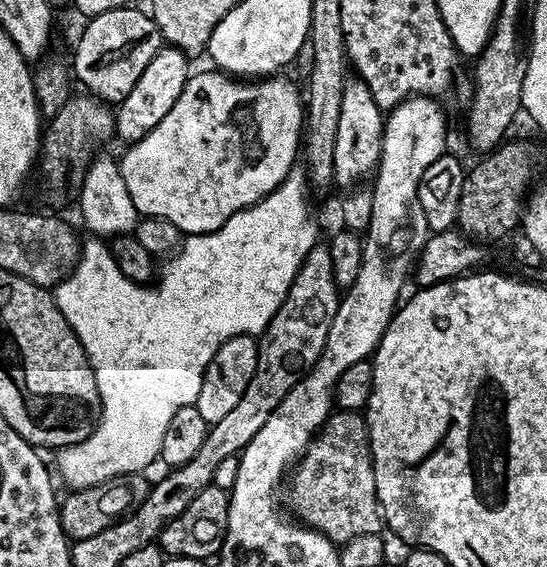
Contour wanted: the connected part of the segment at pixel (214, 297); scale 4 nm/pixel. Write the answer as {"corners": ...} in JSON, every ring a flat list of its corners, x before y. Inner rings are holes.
{"corners":[[294,170,290,172,281,185,271,194,267,194,262,200,244,208,242,212,236,212,223,226,219,226,214,232,203,232,200,234,189,234,184,237,183,243,176,253,168,257,166,268,162,267,159,272,159,279,156,281,157,288,149,284,136,284,131,278,127,278,115,262,110,245,101,238,89,238,81,245,81,257,77,260,77,265,73,267,73,273,66,278,55,289,55,299,63,318,75,330,83,350,93,367,95,382,99,388,99,398,101,399,101,414,97,422,97,429,88,436,81,444,72,444,70,448,60,449,57,460,57,468,61,471,61,476,70,485,70,489,86,488,102,484,105,480,116,480,118,476,128,476,130,474,141,474,146,471,152,460,156,461,161,455,163,446,163,433,167,431,167,422,178,410,183,410,183,406,196,404,199,398,199,386,203,386,203,374,215,358,219,346,236,336,260,337,265,327,271,322,271,318,279,310,279,306,287,299,289,287,295,278,295,274,303,266,307,254,319,242,317,236,317,224,313,221,313,216,309,213,309,195,311,189,307,183,304,171]]}

